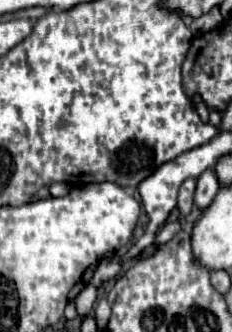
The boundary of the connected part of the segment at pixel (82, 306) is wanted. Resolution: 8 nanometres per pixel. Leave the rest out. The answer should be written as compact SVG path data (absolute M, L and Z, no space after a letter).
M87 284L75 298L75 306L77 306L77 314L79 316L87 316L93 310L93 304L97 300L97 288L93 284Z

